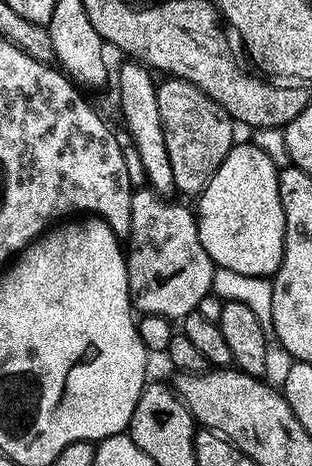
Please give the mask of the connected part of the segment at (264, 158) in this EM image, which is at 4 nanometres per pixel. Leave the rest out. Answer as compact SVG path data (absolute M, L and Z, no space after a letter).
M233 143L226 158L198 197L200 212L198 208L196 225L202 246L213 265L244 275L267 278L276 275L280 263L284 260L284 211L280 201L279 177L278 164L258 145Z

